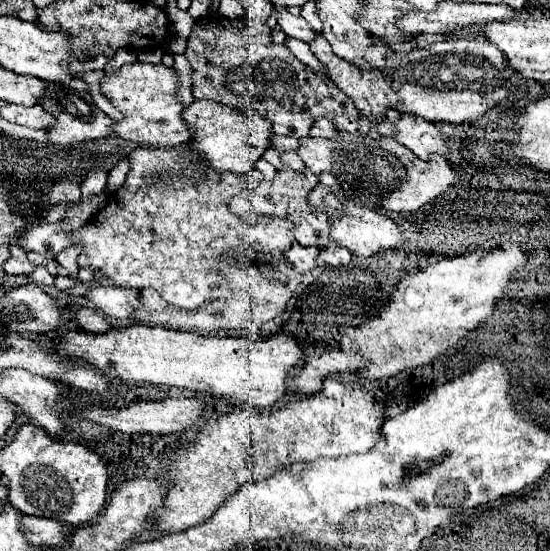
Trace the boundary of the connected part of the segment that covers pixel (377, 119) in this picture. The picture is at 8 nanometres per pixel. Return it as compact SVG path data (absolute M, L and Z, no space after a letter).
M321 33L317 35L317 39L315 39L313 43L309 43L309 47L311 47L313 55L327 67L327 75L335 81L335 85L337 85L345 95L349 95L349 97L353 99L355 107L369 119L371 125L381 125L383 121L387 121L385 111L387 111L387 109L393 109L393 103L399 101L399 95L395 95L395 91L391 89L391 85L387 85L387 81L385 81L385 77L383 77L381 71L377 71L377 69L373 69L373 71L361 71L361 69L357 69L355 65L351 65L349 61L339 59L339 57L331 51L331 45L327 43L327 39L325 39Z

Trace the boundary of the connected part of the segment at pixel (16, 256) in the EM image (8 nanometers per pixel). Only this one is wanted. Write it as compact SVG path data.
M13 249L11 259L5 263L5 273L7 275L29 275L35 269L35 265L25 257L23 249Z

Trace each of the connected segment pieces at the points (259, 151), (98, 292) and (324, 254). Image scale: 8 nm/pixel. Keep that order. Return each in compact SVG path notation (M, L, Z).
M193 101L189 107L185 107L183 117L193 131L191 147L195 149L195 157L203 161L209 159L217 173L231 171L243 175L255 167L267 149L273 147L271 123L265 117L259 117L259 113L231 109L215 101Z
M97 287L97 289L91 289L85 297L91 299L95 307L101 309L107 317L131 319L137 323L135 311L141 305L139 291L121 289L121 287Z
M333 244L330 247L323 247L319 258L324 264L330 267L346 268L352 260L353 254L349 250L338 244Z

